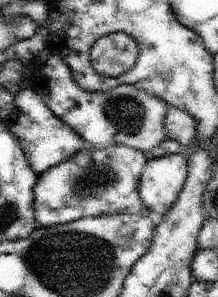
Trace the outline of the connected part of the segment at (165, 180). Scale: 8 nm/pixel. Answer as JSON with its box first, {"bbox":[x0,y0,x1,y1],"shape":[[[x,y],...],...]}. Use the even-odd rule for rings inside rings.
{"bbox":[139,154,187,216],"shape":[[[182,154],[147,161],[139,181],[139,198],[146,212],[167,216],[183,190],[187,163],[187,157]]]}

